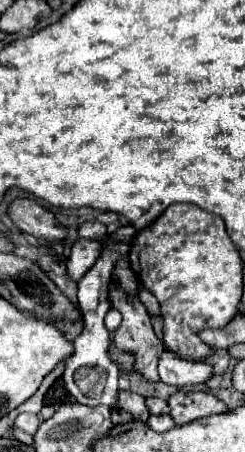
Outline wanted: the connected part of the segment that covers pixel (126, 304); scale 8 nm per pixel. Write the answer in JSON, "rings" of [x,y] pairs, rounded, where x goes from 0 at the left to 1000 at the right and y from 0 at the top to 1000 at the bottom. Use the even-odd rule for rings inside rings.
{"rings":[[[453,642],[453,677],[478,681],[502,695],[494,721],[461,735],[461,765],[478,774],[502,774],[502,779],[543,779],[551,823],[576,827],[584,841],[600,841],[616,850],[641,850],[649,845],[641,796],[649,796],[649,783],[665,779],[665,761],[649,757],[649,748],[624,735],[616,704],[608,704],[592,677],[567,668],[567,659],[494,659],[494,650],[478,650],[478,642]]]}

